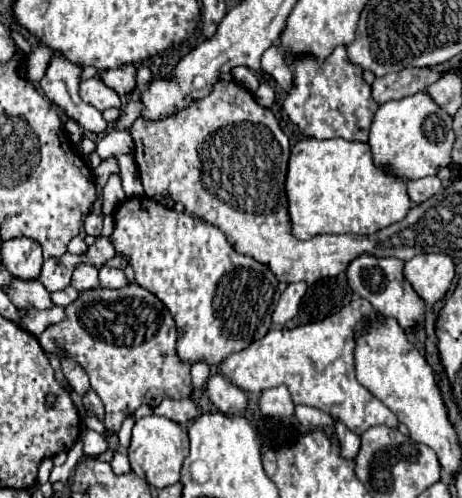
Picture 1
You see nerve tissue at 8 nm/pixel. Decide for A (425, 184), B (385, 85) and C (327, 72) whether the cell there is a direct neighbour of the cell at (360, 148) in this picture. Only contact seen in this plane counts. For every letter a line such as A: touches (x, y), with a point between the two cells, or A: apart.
A: touches (408, 193)
B: apart
C: touches (336, 137)

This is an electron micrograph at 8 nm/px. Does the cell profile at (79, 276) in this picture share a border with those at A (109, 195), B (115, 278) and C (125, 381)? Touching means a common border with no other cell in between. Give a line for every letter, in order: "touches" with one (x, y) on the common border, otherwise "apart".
A: apart
B: touches (98, 276)
C: touches (89, 288)

